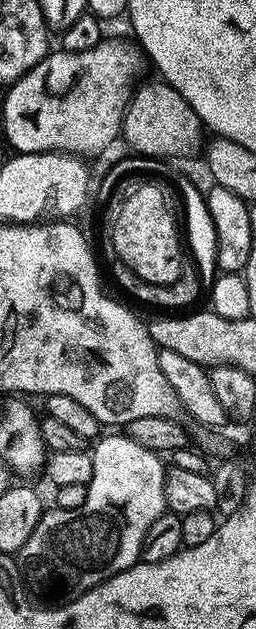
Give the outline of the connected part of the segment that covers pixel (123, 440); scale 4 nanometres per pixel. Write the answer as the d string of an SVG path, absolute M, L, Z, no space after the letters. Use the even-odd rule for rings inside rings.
M127 433L106 435L95 444L97 447L91 448L94 473L88 482L86 506L78 511L45 510L34 533L30 533L30 541L26 541L26 545L18 553L23 574L27 578L29 575L38 586L45 587L56 595L75 597L89 587L97 587L102 581L114 577L119 571L134 566L140 558L146 529L150 529L150 525L154 525L154 521L158 521L158 517L165 514L168 505L164 492L166 468L164 469L164 463L160 460L163 458Z

